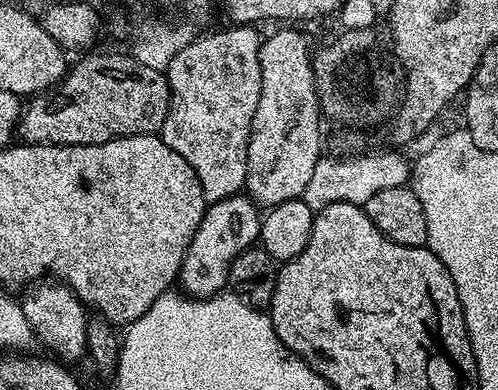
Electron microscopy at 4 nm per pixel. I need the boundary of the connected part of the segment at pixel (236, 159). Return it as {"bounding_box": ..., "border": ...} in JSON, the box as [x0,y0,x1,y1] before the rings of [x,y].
{"bounding_box":[160,24,263,202],"border":[[[249,24],[191,39],[166,67],[170,105],[160,133],[162,141],[200,178],[207,202],[239,195],[246,187],[248,142],[256,102],[260,102],[260,46],[263,37]]]}

